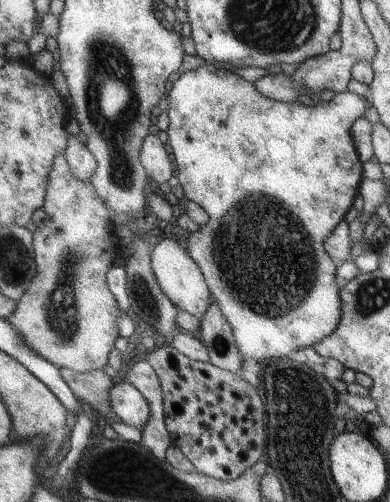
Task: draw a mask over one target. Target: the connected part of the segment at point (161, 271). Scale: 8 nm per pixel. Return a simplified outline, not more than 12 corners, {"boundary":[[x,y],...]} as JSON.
{"boundary":[[168,238],[151,252],[164,293],[199,320],[214,302],[188,244]]}

